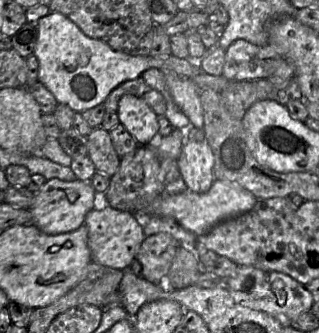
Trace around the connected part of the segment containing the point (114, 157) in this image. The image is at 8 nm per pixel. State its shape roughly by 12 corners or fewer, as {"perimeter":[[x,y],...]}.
{"perimeter":[[109,131],[87,135],[87,155],[96,171],[113,176],[120,158]]}

